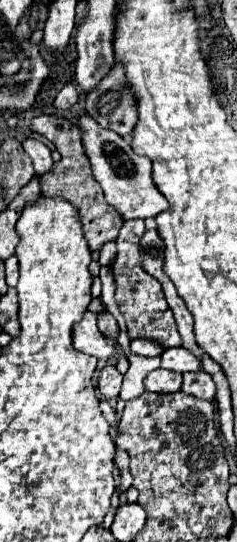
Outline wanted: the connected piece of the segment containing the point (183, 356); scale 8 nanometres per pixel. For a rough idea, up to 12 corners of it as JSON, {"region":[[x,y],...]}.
{"region":[[185,347],[165,349],[161,367],[199,371],[201,361]]}

